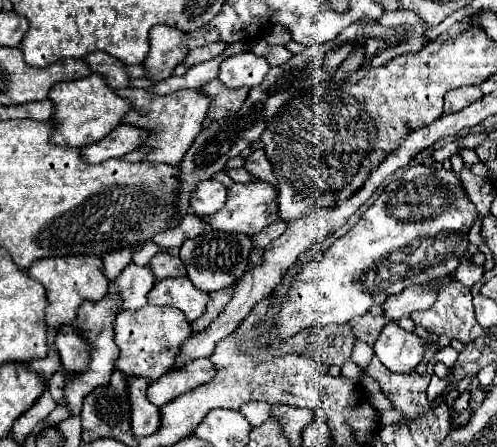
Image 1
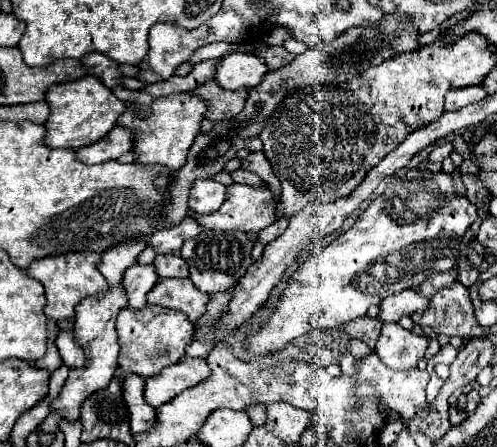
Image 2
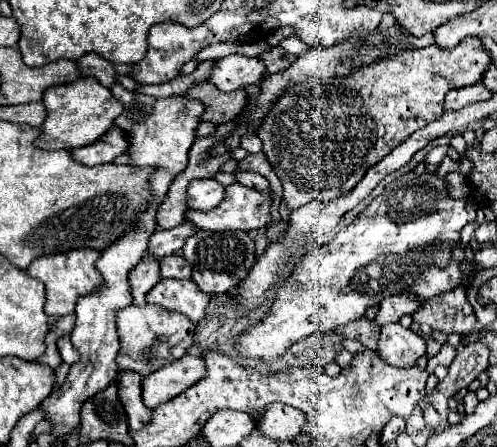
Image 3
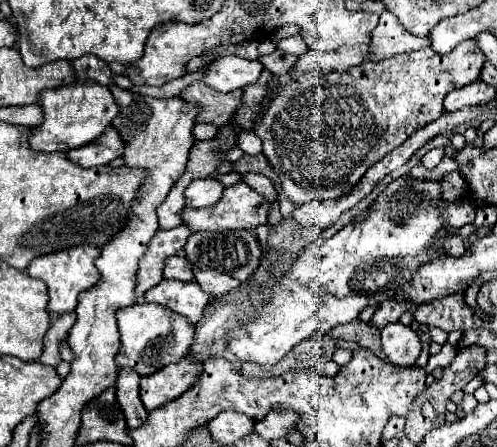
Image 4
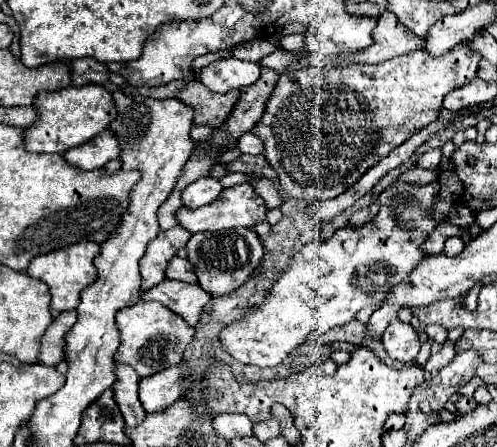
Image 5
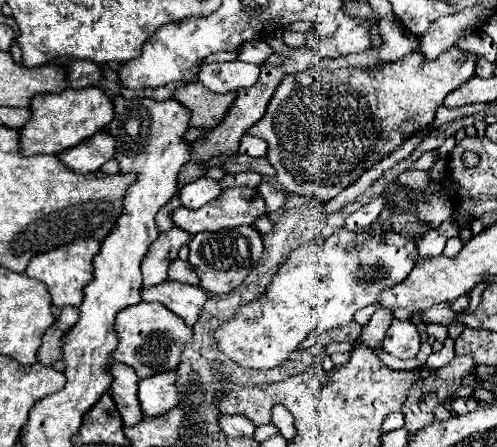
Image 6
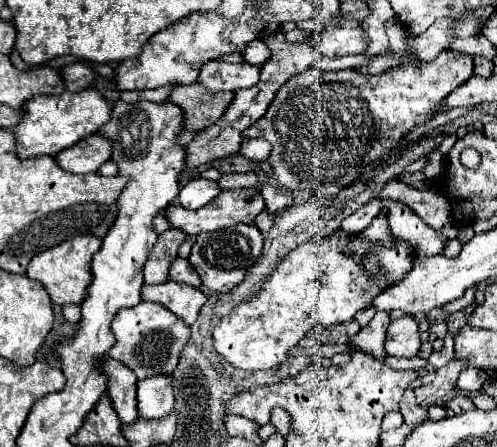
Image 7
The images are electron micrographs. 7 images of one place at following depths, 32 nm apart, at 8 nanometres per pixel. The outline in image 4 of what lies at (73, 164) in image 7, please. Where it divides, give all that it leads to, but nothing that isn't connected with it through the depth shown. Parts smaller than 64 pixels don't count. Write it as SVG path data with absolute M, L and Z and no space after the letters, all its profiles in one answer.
M108 128L100 140L94 140L92 144L74 148L68 152L68 158L84 168L110 164L114 158L118 158L124 152L124 142L120 140L120 132L116 128Z

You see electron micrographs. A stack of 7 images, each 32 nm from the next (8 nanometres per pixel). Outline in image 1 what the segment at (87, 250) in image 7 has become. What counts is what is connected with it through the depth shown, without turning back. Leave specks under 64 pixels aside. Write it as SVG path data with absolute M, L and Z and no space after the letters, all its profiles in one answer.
M62 256L62 258L48 258L48 260L36 260L32 268L28 268L28 274L42 282L48 292L48 308L46 308L46 322L56 332L66 326L74 324L78 316L78 308L84 302L98 302L108 292L108 278L102 272L102 260L100 256Z

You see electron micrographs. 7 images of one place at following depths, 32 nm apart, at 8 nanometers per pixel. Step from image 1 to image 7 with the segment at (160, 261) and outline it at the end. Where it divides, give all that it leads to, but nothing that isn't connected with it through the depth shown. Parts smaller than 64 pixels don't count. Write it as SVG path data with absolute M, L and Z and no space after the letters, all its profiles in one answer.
M176 258L170 266L170 280L174 282L184 282L188 286L200 286L200 276L196 274L196 270L190 266L188 260L184 258Z

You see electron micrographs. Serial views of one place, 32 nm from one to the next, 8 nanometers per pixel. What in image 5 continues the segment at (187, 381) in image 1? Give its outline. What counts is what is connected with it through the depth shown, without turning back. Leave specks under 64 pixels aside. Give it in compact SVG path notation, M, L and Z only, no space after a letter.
M184 362L164 368L162 372L156 372L140 380L140 402L148 414L164 410L180 398L180 394L186 390L182 372Z

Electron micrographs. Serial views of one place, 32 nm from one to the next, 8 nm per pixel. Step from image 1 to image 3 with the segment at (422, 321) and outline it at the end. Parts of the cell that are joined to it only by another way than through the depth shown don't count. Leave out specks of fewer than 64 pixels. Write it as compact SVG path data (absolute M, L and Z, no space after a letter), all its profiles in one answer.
M456 286L448 292L442 292L426 300L426 304L418 312L414 312L412 318L414 322L426 324L432 330L438 330L444 334L468 336L468 334L480 332L478 320L468 302L464 286Z

